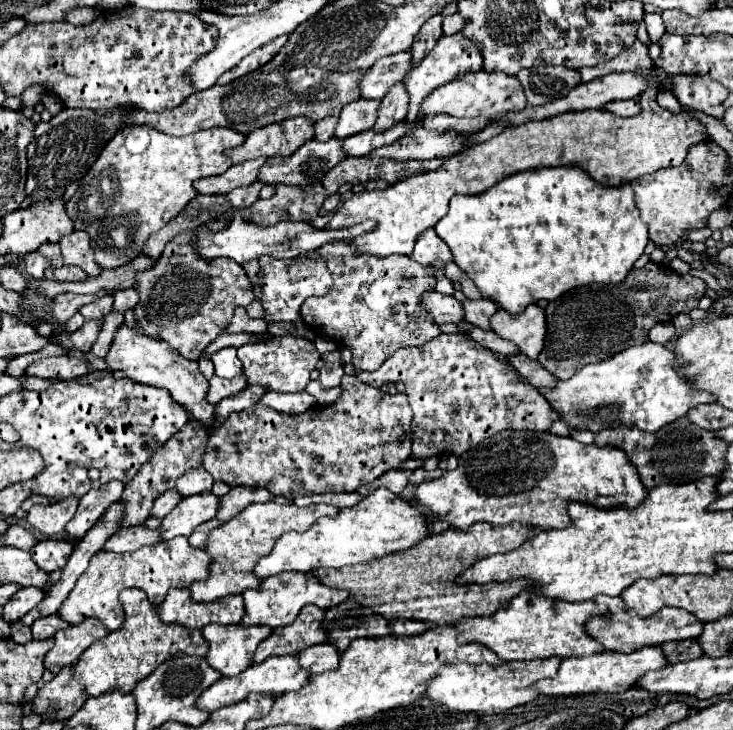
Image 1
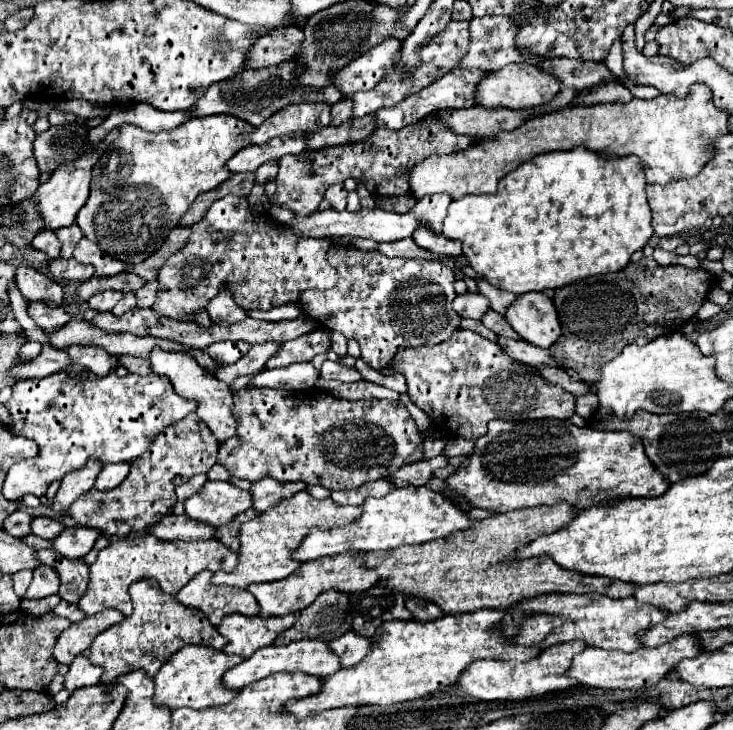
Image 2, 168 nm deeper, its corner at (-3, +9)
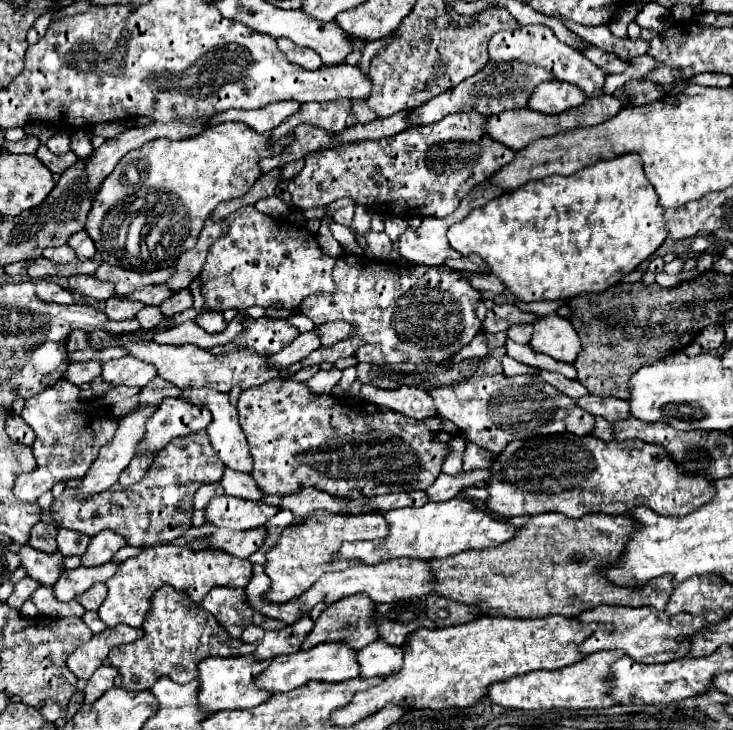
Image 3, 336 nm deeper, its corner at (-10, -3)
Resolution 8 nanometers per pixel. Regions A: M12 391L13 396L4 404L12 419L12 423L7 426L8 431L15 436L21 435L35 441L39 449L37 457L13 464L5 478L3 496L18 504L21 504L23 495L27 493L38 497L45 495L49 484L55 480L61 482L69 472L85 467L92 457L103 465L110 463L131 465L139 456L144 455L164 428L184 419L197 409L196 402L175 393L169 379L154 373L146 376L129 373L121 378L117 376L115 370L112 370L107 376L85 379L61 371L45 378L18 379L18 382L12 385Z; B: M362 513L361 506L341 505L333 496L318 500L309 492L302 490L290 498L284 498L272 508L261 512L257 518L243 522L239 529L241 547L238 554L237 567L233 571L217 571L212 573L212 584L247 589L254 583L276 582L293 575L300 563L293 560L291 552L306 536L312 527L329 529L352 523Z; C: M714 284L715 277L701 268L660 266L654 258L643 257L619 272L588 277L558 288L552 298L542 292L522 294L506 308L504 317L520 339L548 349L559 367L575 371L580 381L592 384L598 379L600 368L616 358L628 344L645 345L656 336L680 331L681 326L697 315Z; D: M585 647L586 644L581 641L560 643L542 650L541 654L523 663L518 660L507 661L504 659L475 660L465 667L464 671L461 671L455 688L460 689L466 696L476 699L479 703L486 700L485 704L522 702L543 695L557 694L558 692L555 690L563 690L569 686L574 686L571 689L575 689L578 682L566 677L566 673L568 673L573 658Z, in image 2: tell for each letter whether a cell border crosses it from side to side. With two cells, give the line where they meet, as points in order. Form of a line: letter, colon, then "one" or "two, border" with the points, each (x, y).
A: one
B: one
C: two, border (552, 298), (551, 301), (557, 312), (560, 325), (560, 334), (548, 349)
D: one

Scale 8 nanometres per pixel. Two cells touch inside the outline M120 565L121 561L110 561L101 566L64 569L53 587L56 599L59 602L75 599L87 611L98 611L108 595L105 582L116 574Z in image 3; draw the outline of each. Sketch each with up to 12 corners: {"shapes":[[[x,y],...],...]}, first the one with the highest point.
{"shapes":[[[121,561],[64,569],[54,584],[59,602],[81,596],[105,583]],[[105,583],[93,584],[75,600],[98,611],[108,595]]]}

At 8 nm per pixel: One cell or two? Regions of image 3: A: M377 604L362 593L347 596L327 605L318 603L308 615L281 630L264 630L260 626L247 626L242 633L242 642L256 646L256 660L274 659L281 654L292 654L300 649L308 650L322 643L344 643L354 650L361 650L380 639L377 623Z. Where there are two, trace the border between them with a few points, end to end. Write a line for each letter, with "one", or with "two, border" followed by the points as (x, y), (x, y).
A: two, border (327, 605), (315, 620), (313, 628), (301, 645), (302, 648)

